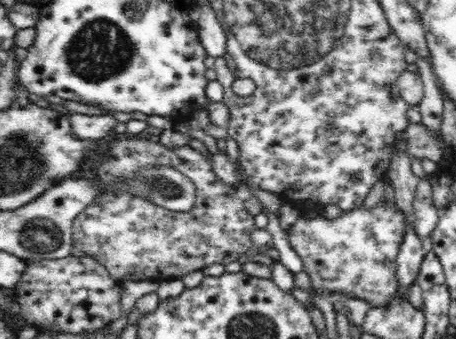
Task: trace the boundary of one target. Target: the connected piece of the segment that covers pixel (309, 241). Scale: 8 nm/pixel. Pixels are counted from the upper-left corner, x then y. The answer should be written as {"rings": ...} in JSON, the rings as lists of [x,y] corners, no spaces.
{"rings":[[[379,201],[372,208],[358,207],[356,210],[341,213],[338,218],[329,220],[320,213],[317,218],[302,218],[294,222],[288,232],[288,243],[304,261],[304,272],[310,276],[313,288],[323,292],[342,292],[351,298],[366,300],[371,307],[388,306],[392,296],[397,294],[396,257],[407,234],[407,220],[395,203]]]}

